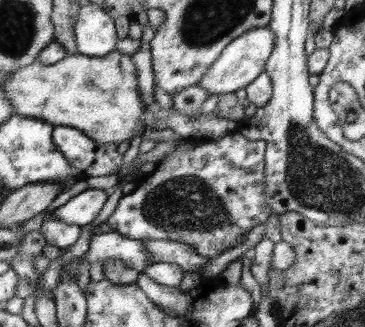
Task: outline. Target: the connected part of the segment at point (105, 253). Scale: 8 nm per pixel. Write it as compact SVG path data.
M118 232L93 234L89 243L89 250L82 258L75 258L66 262L60 278L68 274L73 281L77 281L77 269L80 263L106 261L107 259L121 259L125 264L139 272L144 272L151 264L148 250L143 240L124 237Z

